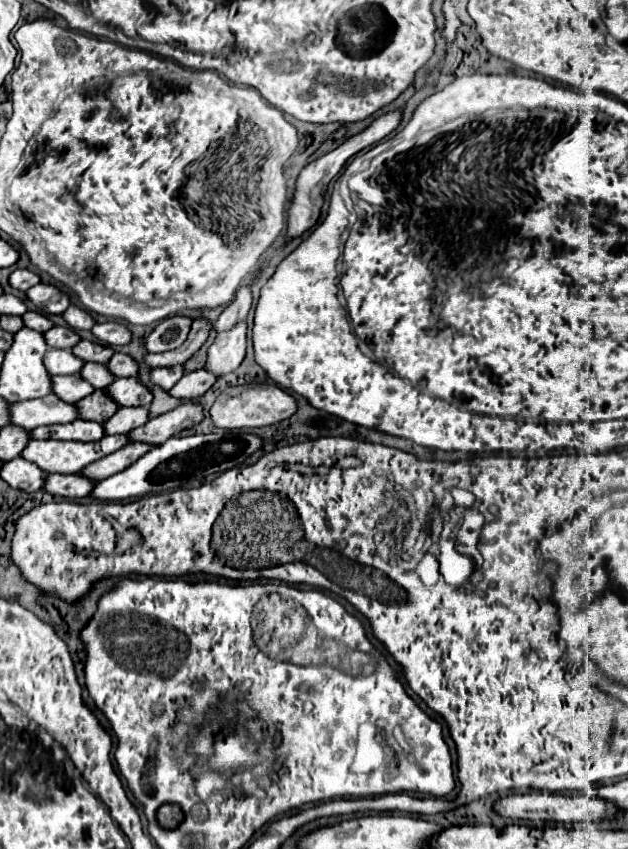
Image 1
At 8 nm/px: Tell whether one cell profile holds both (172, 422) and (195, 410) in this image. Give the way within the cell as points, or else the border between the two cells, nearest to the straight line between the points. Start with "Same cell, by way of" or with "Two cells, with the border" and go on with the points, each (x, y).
Same cell, by way of (183, 412)

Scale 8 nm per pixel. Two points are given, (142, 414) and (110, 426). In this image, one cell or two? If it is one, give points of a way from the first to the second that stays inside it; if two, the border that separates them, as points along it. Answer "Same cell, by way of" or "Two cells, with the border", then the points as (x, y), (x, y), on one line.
Same cell, by way of (128, 418)

